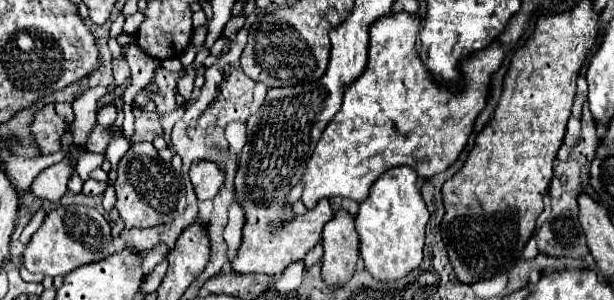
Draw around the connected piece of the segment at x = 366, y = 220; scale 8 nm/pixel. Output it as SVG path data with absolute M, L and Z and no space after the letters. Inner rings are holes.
M389 169L387 173L383 173L383 177L379 177L379 181L375 181L367 201L359 205L355 227L361 239L361 257L365 261L367 271L379 281L401 279L411 269L419 267L423 259L423 241L429 211L417 183L419 177L415 175L415 169Z

